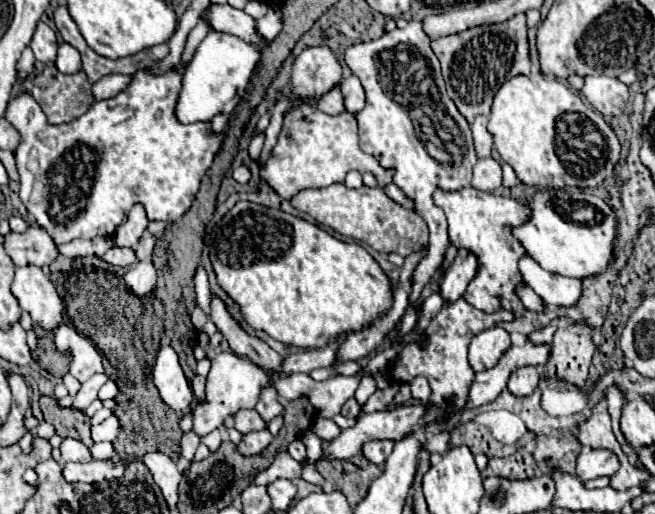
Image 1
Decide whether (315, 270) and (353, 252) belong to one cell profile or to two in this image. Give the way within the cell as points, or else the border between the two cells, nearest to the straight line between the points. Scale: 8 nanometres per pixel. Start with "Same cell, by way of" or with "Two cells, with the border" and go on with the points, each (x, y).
Same cell, by way of (337, 265)

